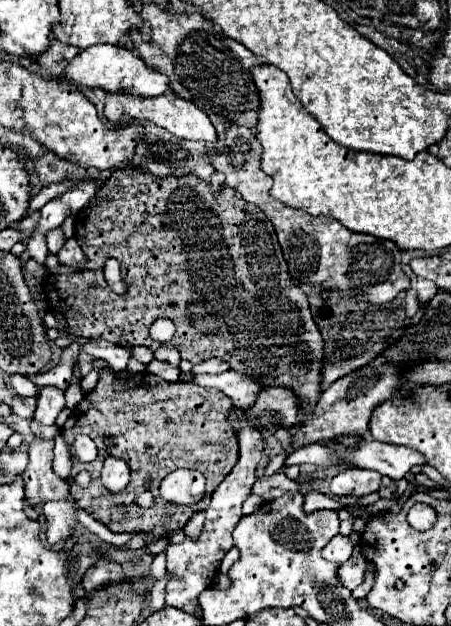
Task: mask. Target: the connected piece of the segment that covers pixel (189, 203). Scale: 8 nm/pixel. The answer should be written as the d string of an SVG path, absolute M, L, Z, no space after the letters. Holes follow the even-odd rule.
M131 168L135 174L125 174L125 170L117 170L115 174L111 174L103 186L99 188L97 196L93 198L93 202L83 208L79 212L79 216L75 216L75 240L79 240L79 246L83 248L85 256L87 256L87 264L85 268L81 270L75 270L75 268L61 268L59 274L55 276L47 276L43 286L47 290L47 298L49 298L49 306L53 310L59 310L67 324L69 324L69 330L73 336L79 336L79 338L93 338L93 340L107 340L107 342L113 342L113 344L119 344L123 348L133 348L133 346L147 346L151 350L157 350L159 344L151 340L151 336L147 334L149 326L157 320L157 318L169 318L173 320L173 324L177 326L177 332L173 336L171 342L167 342L167 346L173 346L179 350L181 354L181 360L187 360L191 364L197 364L197 362L203 362L203 360L209 360L209 358L221 358L229 364L231 370L235 370L237 374L245 374L245 376L251 376L253 380L265 384L265 386L281 386L281 388L287 388L291 390L297 400L299 400L299 408L301 408L301 420L305 420L313 408L317 406L317 400L319 400L319 394L321 394L321 388L319 388L319 382L321 382L321 358L323 358L323 338L311 318L311 312L309 312L309 302L307 302L307 296L303 290L299 290L291 276L289 276L289 270L287 270L287 262L281 254L281 246L277 242L277 236L275 236L275 230L273 230L273 224L267 220L267 216L253 204L245 202L239 194L235 194L233 188L213 188L209 182L203 182L199 180L195 174L185 174L185 176L165 176L165 178L159 178L159 176L153 176L151 172L145 172L145 170L139 170L139 168ZM107 258L117 258L119 264L121 264L121 278L123 282L129 286L127 294L115 294L111 288L105 288L107 282L103 280L103 264Z

